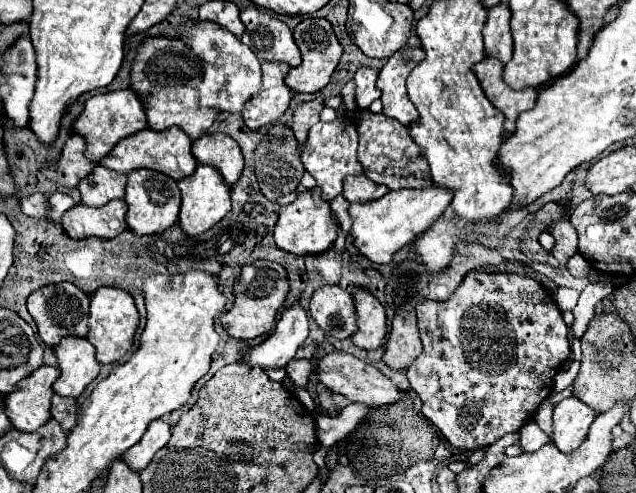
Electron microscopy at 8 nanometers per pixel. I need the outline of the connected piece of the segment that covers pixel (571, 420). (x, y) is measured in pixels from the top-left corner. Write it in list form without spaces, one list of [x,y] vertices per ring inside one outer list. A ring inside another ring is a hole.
[[[568,396],[554,406],[554,430],[552,440],[562,452],[572,452],[578,444],[584,442],[590,424],[594,422],[596,412],[578,400]]]

